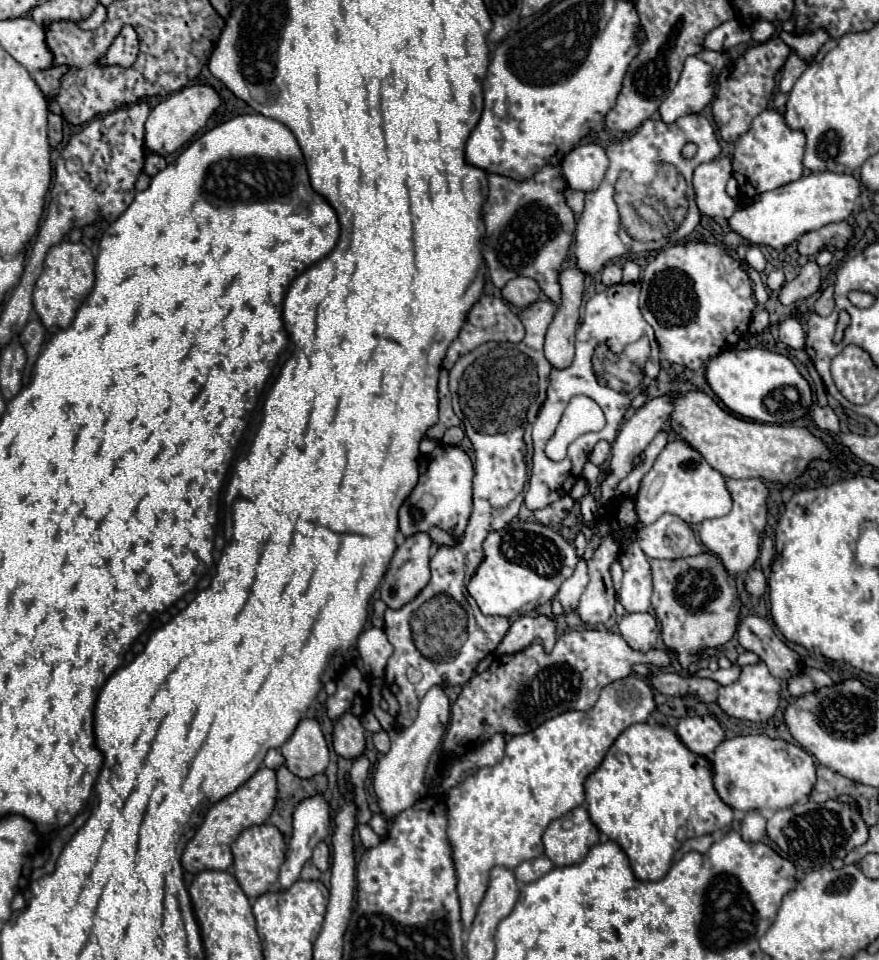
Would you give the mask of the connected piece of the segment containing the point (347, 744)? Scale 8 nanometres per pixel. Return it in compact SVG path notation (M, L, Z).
M346 712L334 722L334 750L344 758L358 758L366 746L366 730L360 720Z

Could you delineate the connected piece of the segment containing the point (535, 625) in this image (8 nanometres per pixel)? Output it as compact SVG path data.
M520 616L510 624L510 630L498 644L496 654L516 654L530 646L534 638L542 638L546 652L550 652L556 642L556 620L552 616Z

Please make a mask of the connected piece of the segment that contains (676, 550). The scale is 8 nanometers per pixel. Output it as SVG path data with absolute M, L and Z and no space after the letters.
M662 514L656 522L636 530L638 542L648 558L686 558L702 554L692 528L672 514Z

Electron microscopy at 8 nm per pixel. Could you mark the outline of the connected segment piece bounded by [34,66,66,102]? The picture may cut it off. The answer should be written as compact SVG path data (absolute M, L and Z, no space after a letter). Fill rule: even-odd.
M58 66L58 68L40 70L40 72L34 74L34 80L36 80L38 88L48 96L50 102L52 102L54 96L56 96L56 90L58 90L58 84L60 84L60 78L62 78L64 72L66 72L66 66Z

